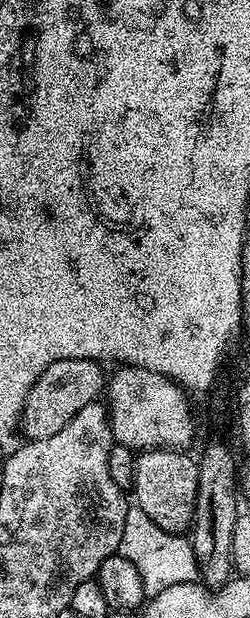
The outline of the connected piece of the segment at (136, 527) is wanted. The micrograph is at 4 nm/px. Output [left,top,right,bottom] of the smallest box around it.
[118,505,199,596]

